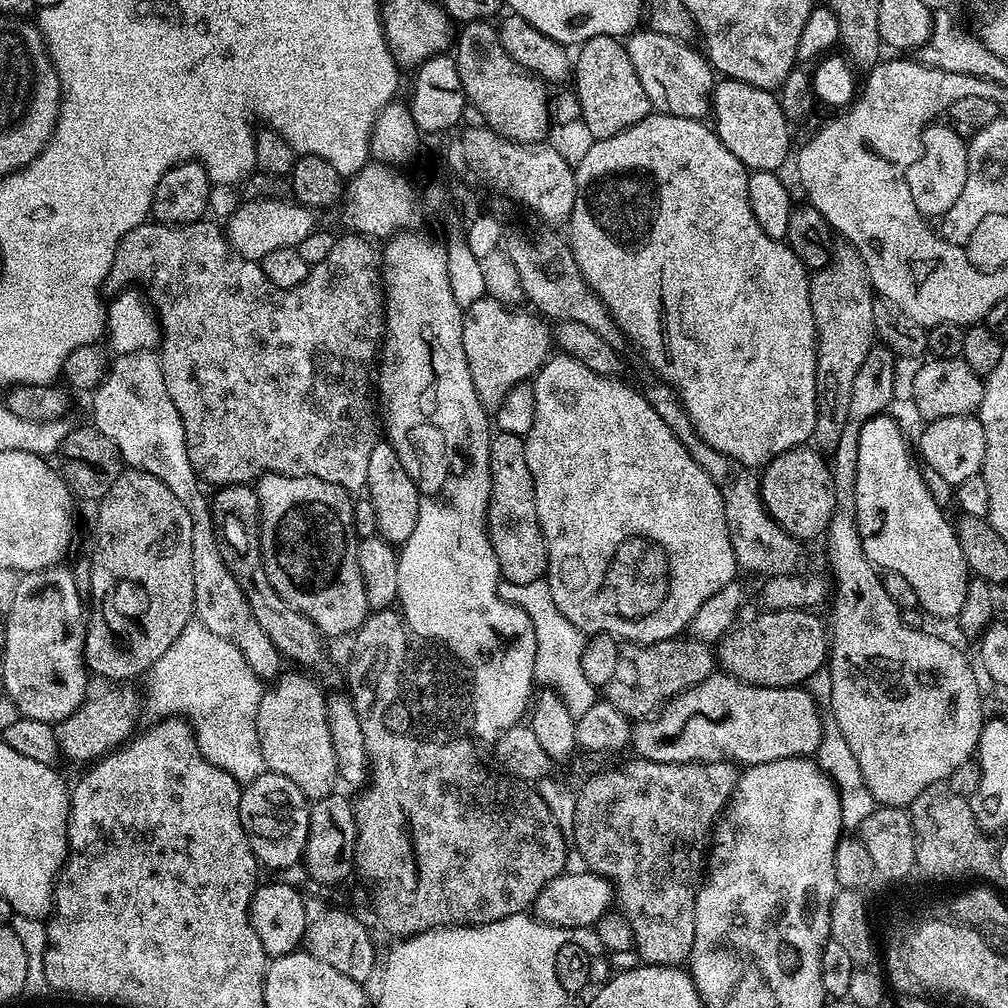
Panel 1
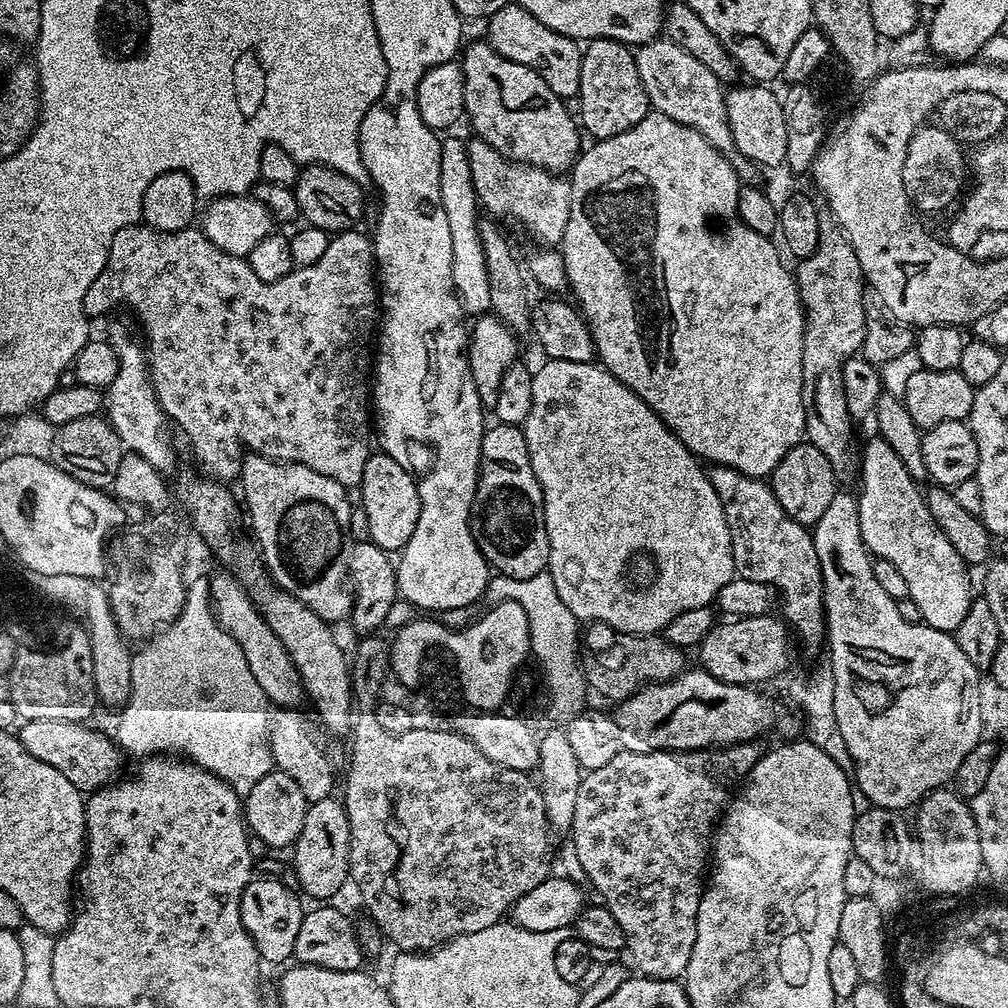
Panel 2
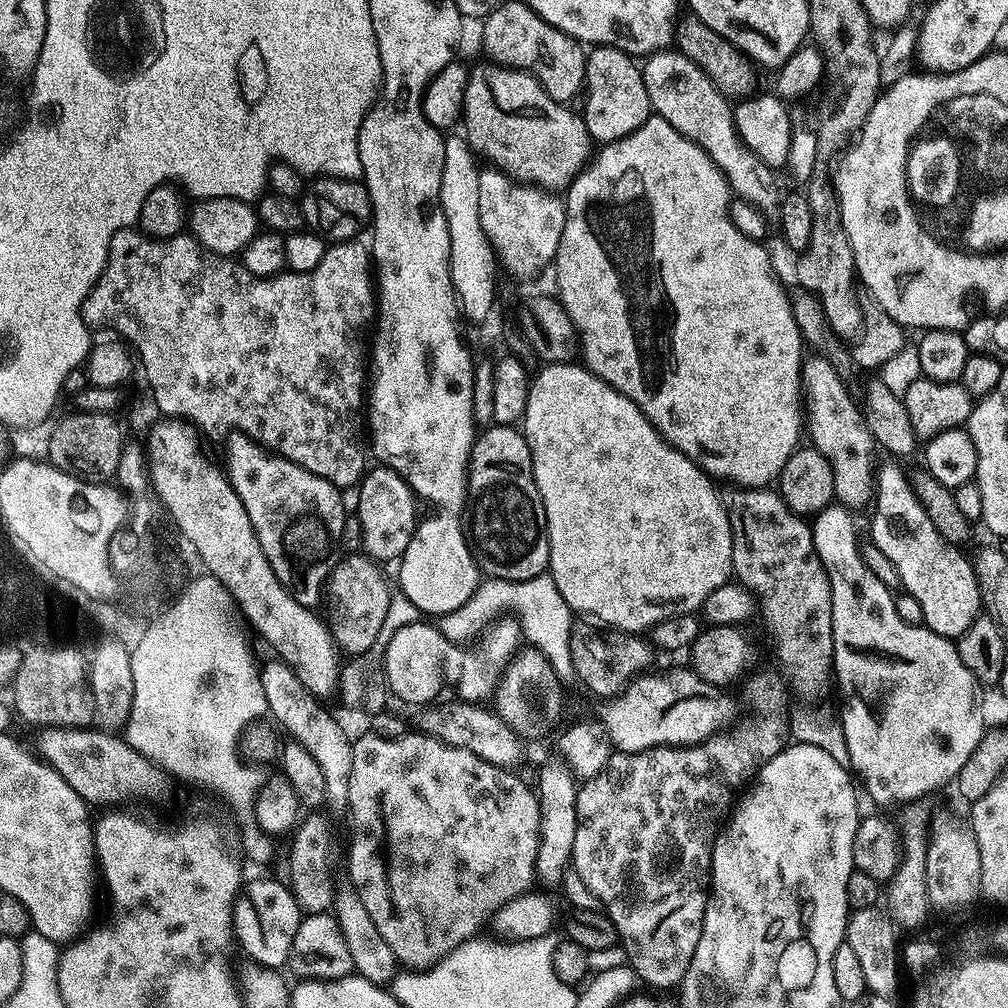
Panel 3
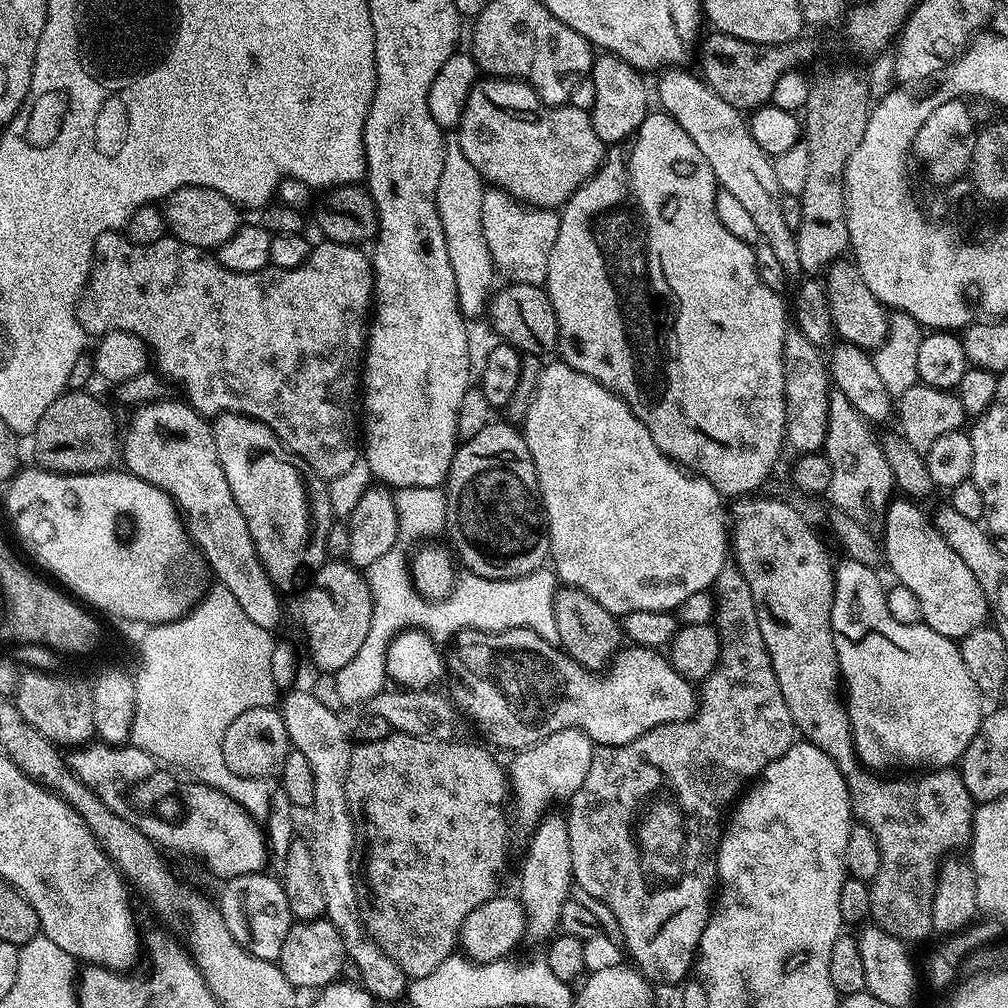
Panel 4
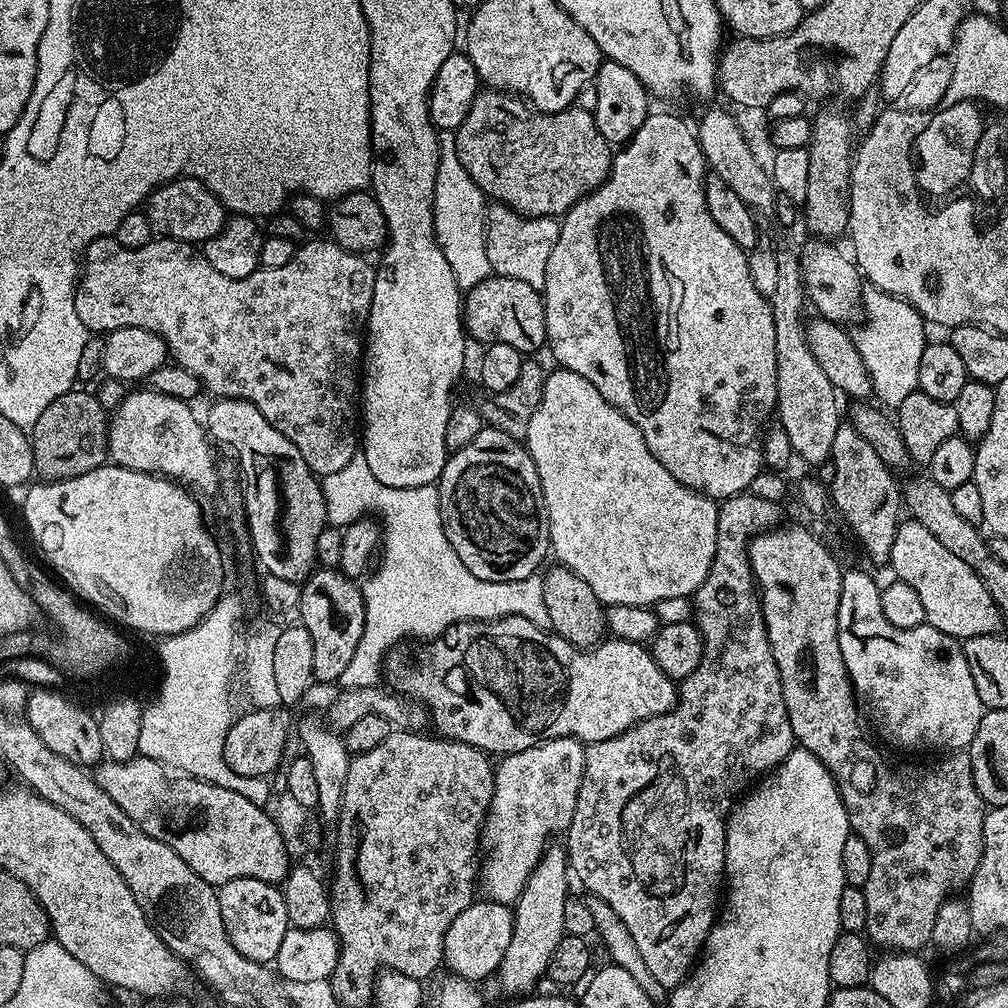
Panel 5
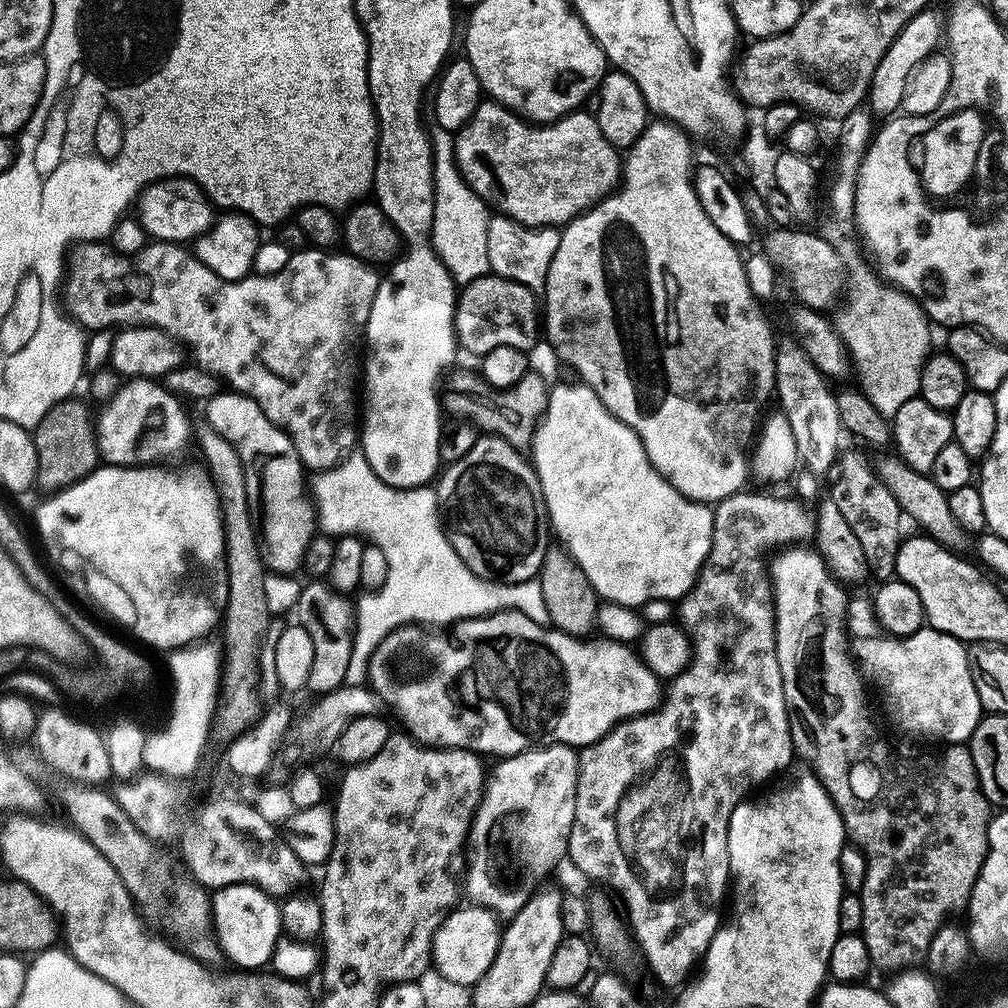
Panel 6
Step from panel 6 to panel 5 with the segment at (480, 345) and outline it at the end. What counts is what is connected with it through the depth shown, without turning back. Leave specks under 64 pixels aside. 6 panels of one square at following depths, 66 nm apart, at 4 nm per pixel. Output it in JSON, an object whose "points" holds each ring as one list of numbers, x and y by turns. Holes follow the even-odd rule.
{"points":[[493,274,478,282,478,286,467,289,462,300,462,323,467,335,481,340,481,345,506,342,506,346,514,346,525,354,536,354,548,339,541,289,518,282,518,278]]}

